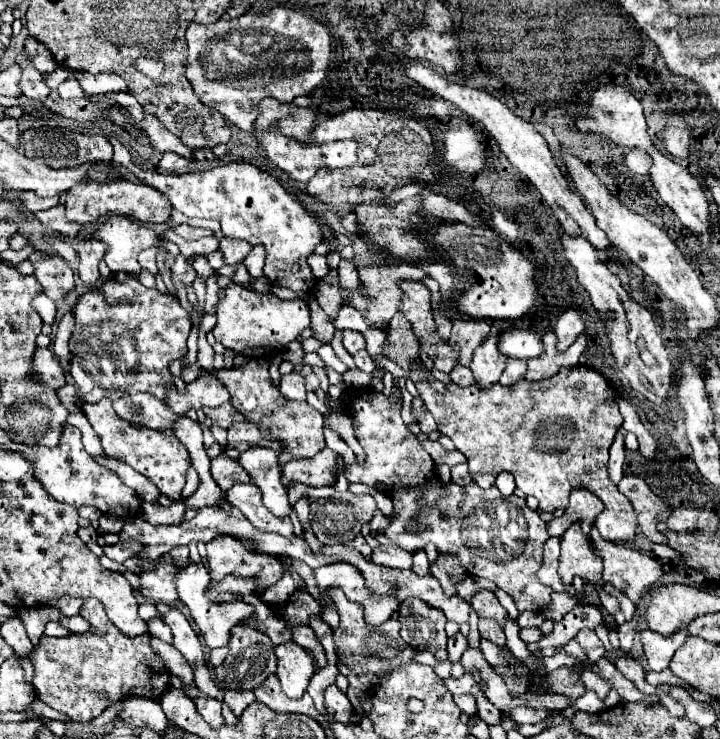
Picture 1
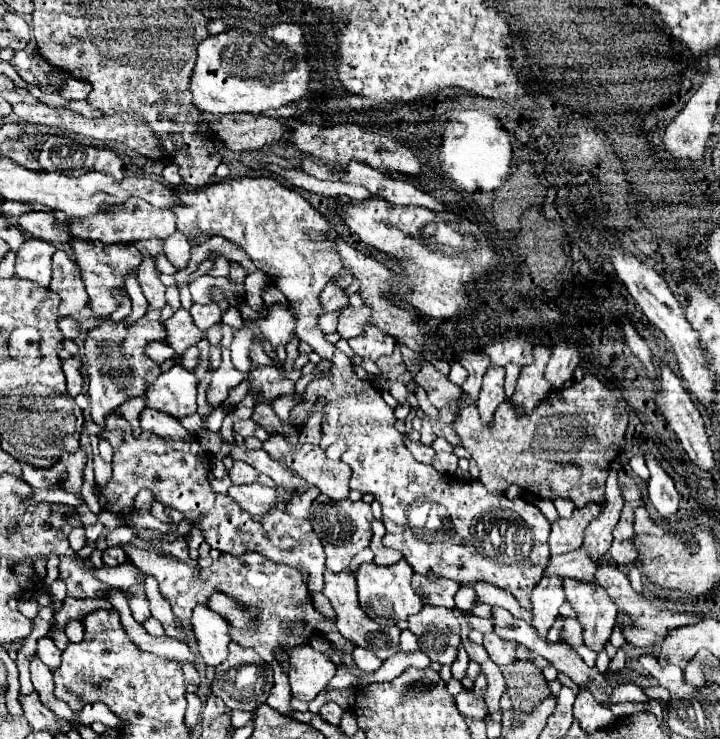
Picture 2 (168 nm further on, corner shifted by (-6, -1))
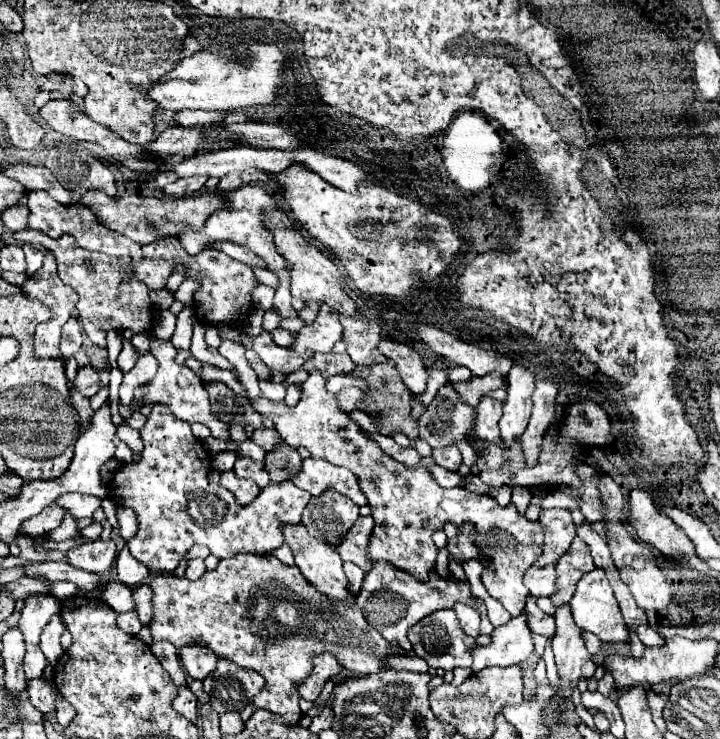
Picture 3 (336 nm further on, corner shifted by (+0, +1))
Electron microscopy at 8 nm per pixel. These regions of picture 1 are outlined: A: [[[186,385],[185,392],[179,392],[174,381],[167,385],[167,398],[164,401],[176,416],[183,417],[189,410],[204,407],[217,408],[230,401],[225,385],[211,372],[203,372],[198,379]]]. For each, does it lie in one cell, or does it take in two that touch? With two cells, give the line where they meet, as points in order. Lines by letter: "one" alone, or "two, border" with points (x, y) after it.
A: one

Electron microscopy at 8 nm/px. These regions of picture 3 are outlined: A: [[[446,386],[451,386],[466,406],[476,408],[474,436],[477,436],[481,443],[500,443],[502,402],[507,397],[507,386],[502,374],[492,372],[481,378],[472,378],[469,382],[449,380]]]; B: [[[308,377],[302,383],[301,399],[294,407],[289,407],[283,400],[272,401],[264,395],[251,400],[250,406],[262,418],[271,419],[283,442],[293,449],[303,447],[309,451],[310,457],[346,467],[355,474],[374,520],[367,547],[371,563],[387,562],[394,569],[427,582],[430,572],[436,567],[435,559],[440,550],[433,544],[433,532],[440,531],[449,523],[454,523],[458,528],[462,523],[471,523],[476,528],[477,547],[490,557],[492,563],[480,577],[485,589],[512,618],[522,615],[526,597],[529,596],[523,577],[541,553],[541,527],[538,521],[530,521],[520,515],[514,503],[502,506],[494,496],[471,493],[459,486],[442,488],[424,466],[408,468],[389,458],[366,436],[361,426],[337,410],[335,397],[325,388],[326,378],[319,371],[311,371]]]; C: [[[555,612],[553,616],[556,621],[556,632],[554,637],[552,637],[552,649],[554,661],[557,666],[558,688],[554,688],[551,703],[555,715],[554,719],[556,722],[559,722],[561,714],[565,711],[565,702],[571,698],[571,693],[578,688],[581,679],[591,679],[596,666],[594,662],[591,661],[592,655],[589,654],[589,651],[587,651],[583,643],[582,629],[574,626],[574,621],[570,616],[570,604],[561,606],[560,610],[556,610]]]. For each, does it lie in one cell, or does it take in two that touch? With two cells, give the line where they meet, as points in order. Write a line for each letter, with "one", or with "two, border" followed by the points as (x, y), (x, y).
A: two, border (501, 402), (484, 396), (479, 400), (476, 408)
B: one
C: one

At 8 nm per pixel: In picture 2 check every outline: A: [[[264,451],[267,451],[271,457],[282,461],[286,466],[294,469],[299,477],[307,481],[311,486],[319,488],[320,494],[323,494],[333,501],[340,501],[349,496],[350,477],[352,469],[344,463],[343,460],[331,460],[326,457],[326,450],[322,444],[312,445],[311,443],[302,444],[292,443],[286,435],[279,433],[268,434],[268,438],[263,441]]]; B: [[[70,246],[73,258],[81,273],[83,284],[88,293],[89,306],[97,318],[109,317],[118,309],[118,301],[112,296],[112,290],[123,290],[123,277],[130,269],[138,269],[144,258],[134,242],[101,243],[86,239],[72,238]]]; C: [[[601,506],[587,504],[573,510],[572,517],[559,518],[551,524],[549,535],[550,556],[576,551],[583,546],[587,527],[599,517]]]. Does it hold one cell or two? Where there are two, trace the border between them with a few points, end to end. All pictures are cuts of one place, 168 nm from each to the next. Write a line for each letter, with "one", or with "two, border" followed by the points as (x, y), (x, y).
A: one
B: one
C: one

